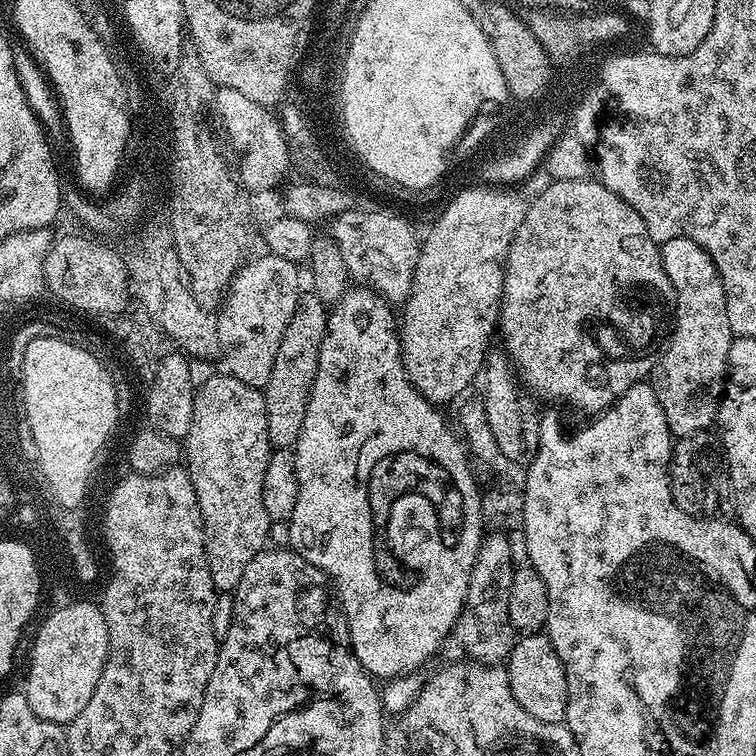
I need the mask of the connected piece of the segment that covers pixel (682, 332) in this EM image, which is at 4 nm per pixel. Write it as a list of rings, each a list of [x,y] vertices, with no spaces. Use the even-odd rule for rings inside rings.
[[[670,238],[660,245],[660,257],[676,295],[676,311],[670,339],[650,373],[650,383],[673,437],[679,438],[707,432],[717,423],[734,337],[730,318],[726,318],[722,278],[710,254],[690,238]]]

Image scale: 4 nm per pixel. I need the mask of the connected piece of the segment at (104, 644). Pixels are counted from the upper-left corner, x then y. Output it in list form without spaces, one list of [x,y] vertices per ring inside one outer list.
[[[76,599],[72,605],[61,609],[51,609],[44,621],[39,621],[36,640],[33,642],[31,655],[26,661],[28,681],[22,685],[24,697],[30,702],[30,710],[38,714],[38,718],[46,718],[50,722],[67,726],[71,724],[86,702],[90,702],[90,694],[94,694],[94,686],[98,686],[98,678],[102,678],[102,666],[108,660],[108,627],[99,603]]]

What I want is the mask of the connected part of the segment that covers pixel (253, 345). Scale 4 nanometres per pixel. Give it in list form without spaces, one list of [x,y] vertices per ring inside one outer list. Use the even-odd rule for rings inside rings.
[[[271,254],[263,255],[249,259],[236,271],[236,277],[229,284],[217,314],[218,342],[221,343],[222,364],[228,367],[225,368],[227,375],[238,378],[238,382],[246,382],[246,386],[261,390],[266,382],[270,382],[270,373],[274,370],[274,358],[278,355],[282,334],[286,334],[286,326],[290,326],[290,318],[294,318],[294,310],[302,295],[297,261]]]

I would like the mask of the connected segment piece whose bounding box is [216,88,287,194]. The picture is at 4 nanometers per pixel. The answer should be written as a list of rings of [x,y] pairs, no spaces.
[[[217,88],[216,105],[220,115],[220,127],[223,128],[227,143],[233,153],[244,152],[244,165],[238,168],[238,179],[245,189],[256,194],[263,194],[269,189],[269,184],[275,184],[284,173],[285,150],[283,140],[276,131],[276,125],[268,117],[268,111],[255,106],[250,98],[238,94],[238,90]]]

